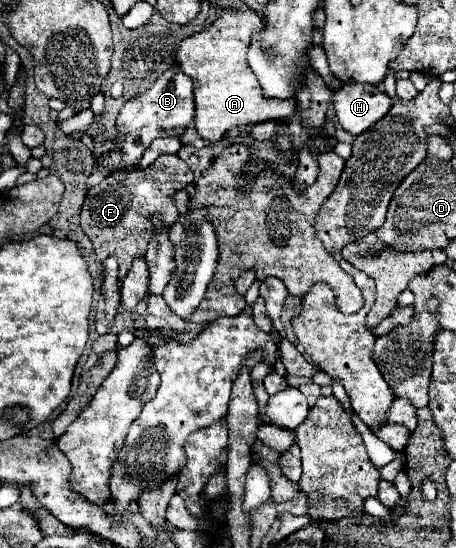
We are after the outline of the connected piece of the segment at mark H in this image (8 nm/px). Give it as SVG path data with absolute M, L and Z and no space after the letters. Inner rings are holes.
M343 84L333 92L331 102L339 126L355 136L379 122L393 104L387 94L369 84Z

